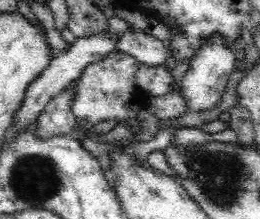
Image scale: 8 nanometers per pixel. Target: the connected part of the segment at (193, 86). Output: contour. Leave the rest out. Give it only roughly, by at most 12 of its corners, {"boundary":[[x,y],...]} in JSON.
{"boundary":[[212,35],[182,74],[182,98],[196,112],[220,103],[236,58]]}

